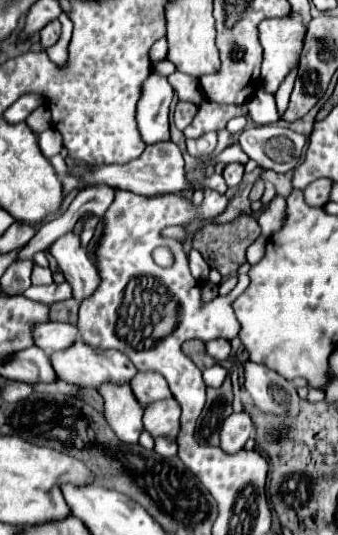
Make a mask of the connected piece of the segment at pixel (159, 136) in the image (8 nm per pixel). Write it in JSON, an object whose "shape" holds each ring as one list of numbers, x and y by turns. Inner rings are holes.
{"shape":[[151,74,143,84,143,94,137,106,137,124,147,144,169,140,169,104,173,98,171,84,159,74]]}

